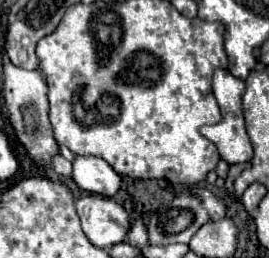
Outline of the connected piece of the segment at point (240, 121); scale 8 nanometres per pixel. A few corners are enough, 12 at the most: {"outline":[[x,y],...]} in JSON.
{"outline":[[216,69],[212,89],[222,113],[200,133],[226,163],[248,163],[246,83]]}

